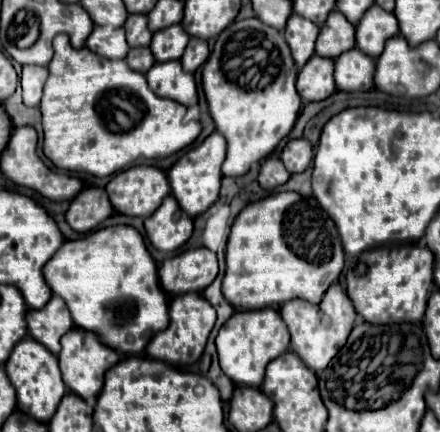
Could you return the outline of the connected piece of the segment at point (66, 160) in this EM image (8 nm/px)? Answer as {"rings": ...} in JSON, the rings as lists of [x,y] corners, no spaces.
{"rings":[[[59,34],[53,40],[55,56],[49,62],[49,78],[41,98],[41,124],[43,124],[43,152],[61,170],[87,172],[93,176],[111,176],[123,168],[133,166],[139,158],[167,158],[197,140],[201,134],[199,120],[185,122],[187,108],[175,100],[155,96],[143,74],[131,70],[125,60],[109,60],[93,54],[87,48],[75,50],[69,44],[67,34]]]}

